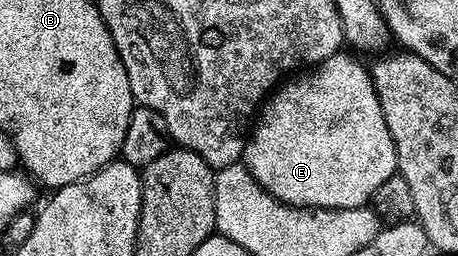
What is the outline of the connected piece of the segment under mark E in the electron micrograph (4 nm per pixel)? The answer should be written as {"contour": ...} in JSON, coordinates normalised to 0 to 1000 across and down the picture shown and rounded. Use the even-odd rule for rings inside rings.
{"contour":[[[747,195],[734,203],[723,227],[714,227],[703,250],[686,250],[672,273],[624,309],[572,402],[548,496],[539,520],[535,555],[535,605],[531,637],[535,660],[574,727],[603,781],[616,781],[622,797],[642,797],[648,813],[795,813],[812,785],[836,711],[867,672],[867,605],[862,602],[862,555],[854,539],[854,508],[845,508],[845,477],[836,461],[836,414],[828,414],[823,355],[814,332],[814,305],[803,262],[797,266],[777,234],[777,215]]]}

